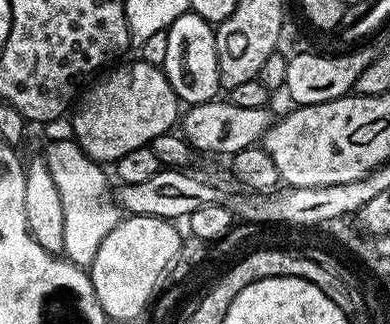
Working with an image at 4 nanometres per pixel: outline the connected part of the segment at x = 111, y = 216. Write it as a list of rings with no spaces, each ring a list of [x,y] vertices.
[[[76,140],[73,141],[51,142],[45,151],[45,158],[53,178],[61,186],[61,202],[65,216],[64,256],[75,265],[88,267],[95,259],[95,251],[99,251],[99,243],[103,243],[105,236],[117,226],[118,202],[113,202],[105,190],[105,173],[101,170],[104,168],[94,161]]]

